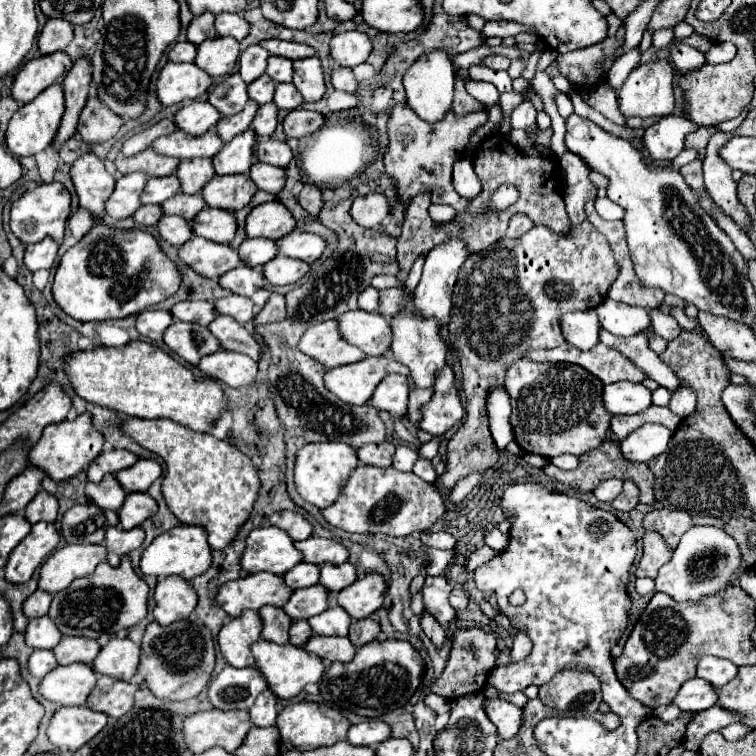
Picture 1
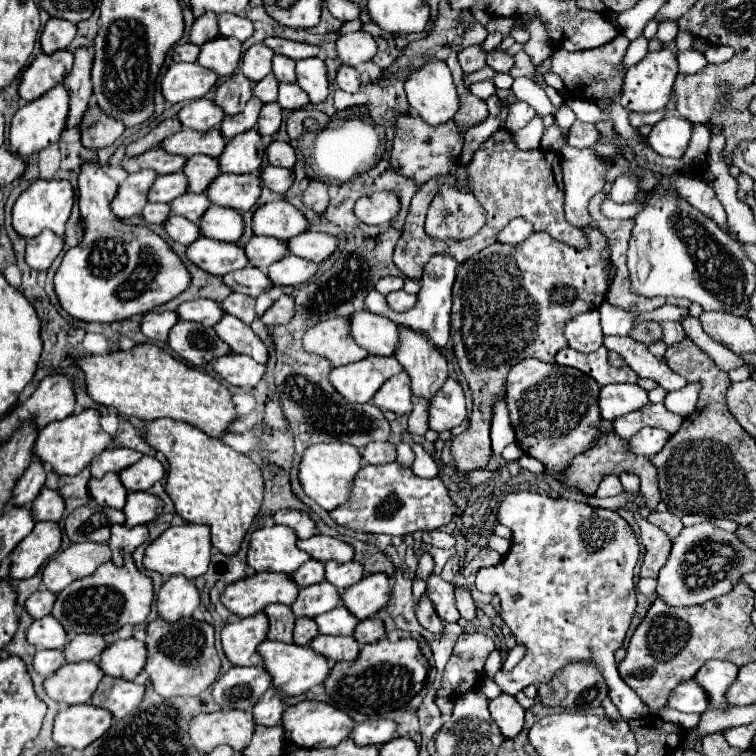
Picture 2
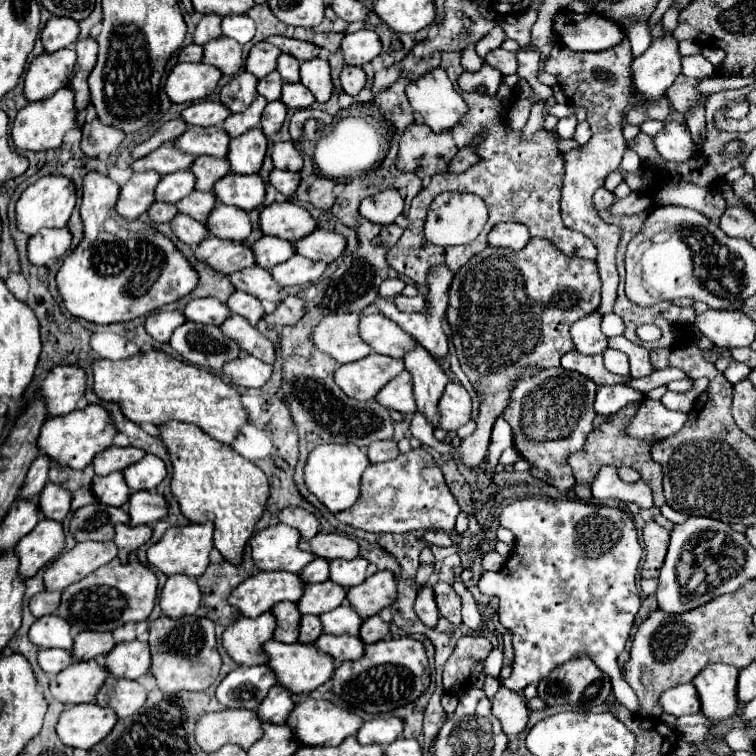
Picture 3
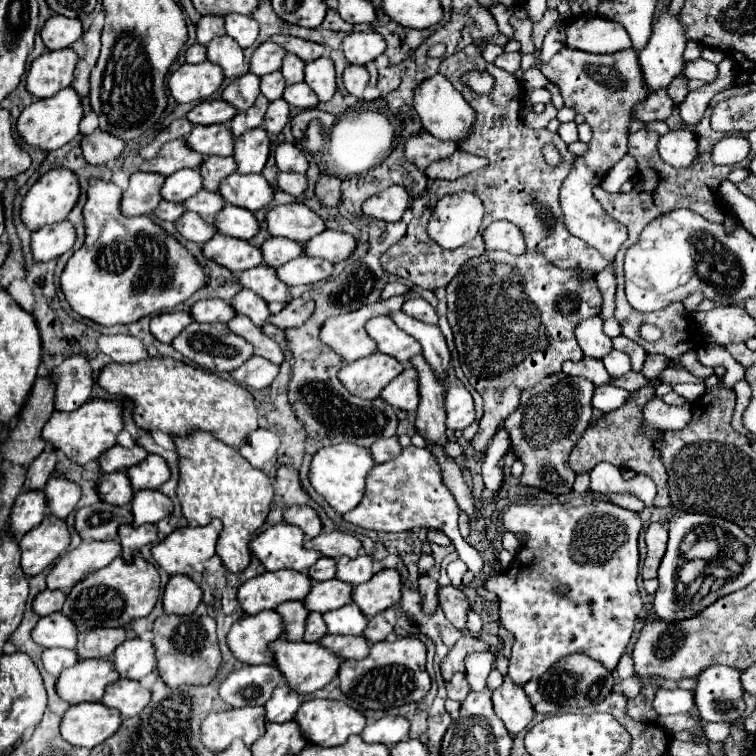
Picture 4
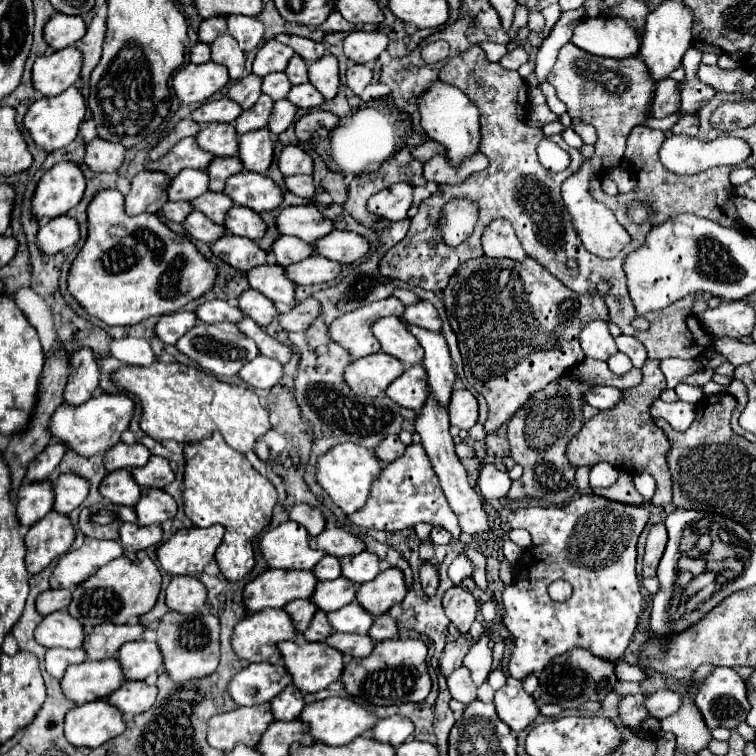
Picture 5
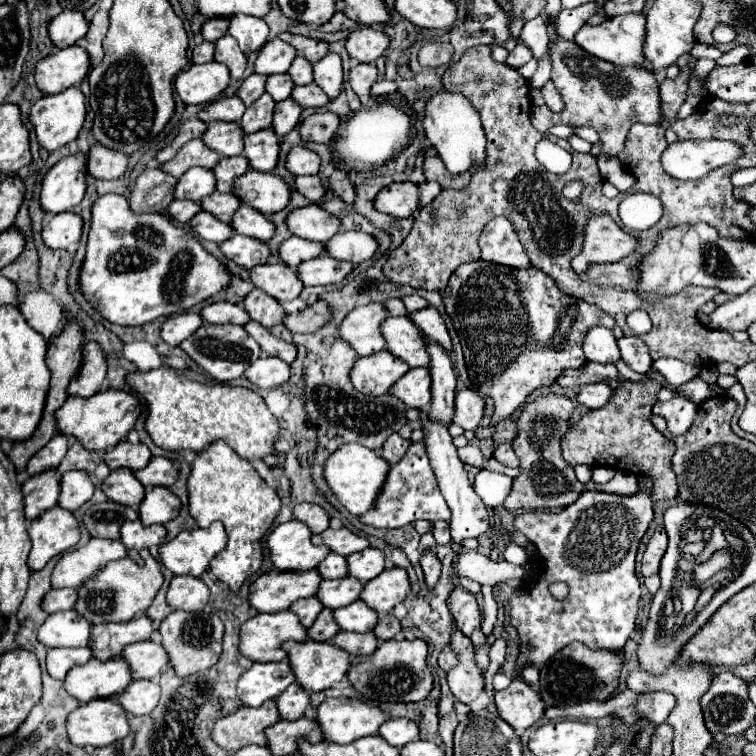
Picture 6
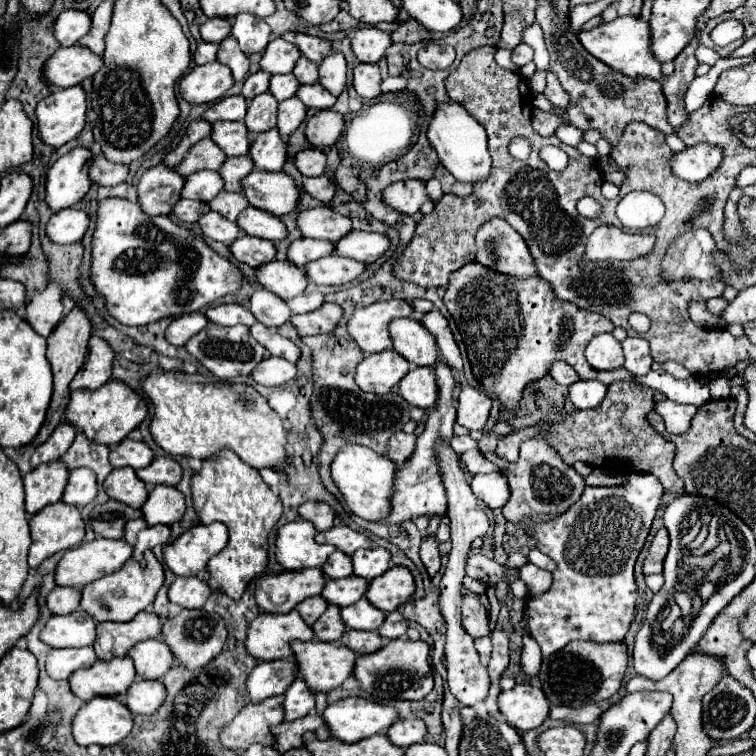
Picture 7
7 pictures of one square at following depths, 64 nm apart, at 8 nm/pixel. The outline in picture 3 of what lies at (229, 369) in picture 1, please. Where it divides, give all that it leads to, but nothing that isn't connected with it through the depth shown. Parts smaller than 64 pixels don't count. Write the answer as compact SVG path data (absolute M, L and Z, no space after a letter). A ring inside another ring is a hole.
M240 356L228 364L224 364L222 374L230 378L232 384L242 388L260 388L268 382L272 374L272 366L256 360L254 356Z

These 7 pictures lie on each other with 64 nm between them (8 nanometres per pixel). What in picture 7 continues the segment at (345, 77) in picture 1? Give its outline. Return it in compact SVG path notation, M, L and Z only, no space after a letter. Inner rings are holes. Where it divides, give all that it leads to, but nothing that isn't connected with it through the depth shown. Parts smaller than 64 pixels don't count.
M356 64L354 66L354 90L362 98L376 98L380 96L380 68L378 64Z

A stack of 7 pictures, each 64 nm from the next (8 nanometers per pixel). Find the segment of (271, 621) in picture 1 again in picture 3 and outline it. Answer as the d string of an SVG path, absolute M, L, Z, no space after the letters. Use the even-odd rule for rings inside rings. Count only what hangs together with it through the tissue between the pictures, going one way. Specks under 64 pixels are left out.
M280 602L272 606L272 614L276 618L274 638L278 642L296 642L298 640L298 624L300 612L292 602Z

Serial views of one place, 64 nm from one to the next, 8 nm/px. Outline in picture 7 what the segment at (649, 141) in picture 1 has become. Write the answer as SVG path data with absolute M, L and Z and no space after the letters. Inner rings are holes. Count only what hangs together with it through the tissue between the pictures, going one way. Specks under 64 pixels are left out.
M702 142L696 146L686 146L682 152L674 152L674 156L670 158L670 168L674 176L686 182L700 182L718 168L722 156L724 154L720 146Z

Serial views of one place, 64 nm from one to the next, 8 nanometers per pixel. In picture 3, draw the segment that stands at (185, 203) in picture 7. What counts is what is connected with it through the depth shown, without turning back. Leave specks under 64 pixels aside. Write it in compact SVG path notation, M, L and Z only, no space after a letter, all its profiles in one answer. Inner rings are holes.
M154 202L148 208L148 216L152 222L170 222L174 216L178 214L174 204L166 204L166 202Z

